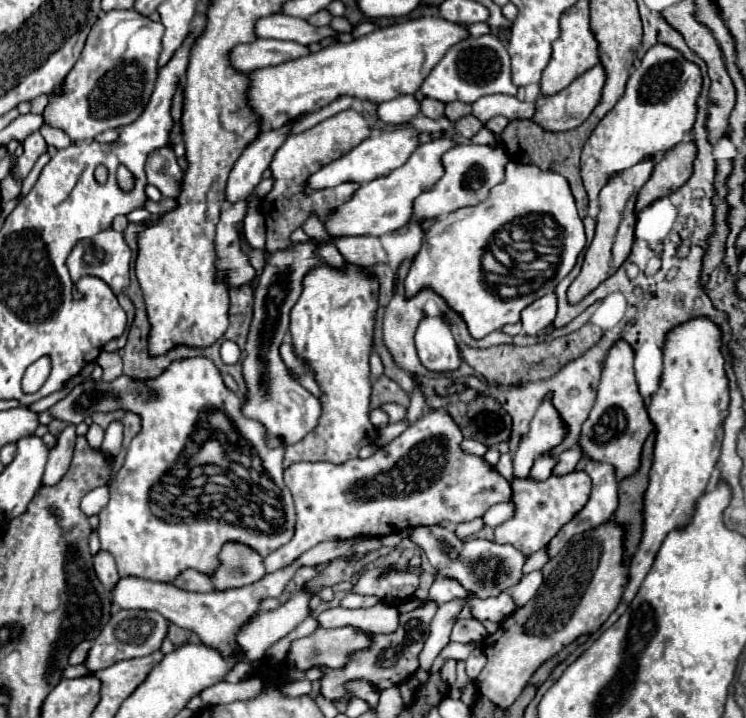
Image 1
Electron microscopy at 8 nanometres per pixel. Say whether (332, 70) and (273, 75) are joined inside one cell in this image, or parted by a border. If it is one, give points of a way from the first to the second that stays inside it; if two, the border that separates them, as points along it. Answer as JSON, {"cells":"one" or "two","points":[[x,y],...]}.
{"cells":"one","points":[[327,76]]}

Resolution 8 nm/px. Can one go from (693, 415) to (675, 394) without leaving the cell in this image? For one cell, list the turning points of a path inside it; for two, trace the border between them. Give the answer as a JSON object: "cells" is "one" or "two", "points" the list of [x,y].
{"cells":"one","points":[[685,405]]}

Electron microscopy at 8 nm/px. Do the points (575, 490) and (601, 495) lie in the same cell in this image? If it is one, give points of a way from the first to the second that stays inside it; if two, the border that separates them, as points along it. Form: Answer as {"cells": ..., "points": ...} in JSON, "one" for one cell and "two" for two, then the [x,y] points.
{"cells":"two","points":[[574,518],[586,506],[587,499],[590,499],[592,487],[591,478],[586,474],[586,471],[576,469]]}

